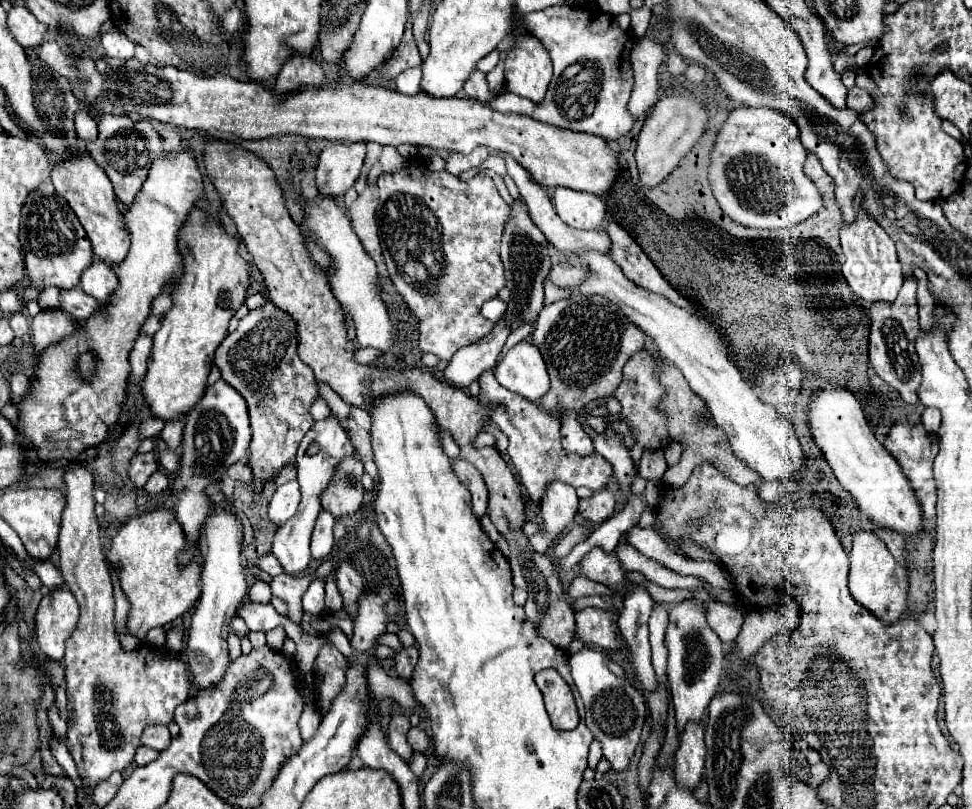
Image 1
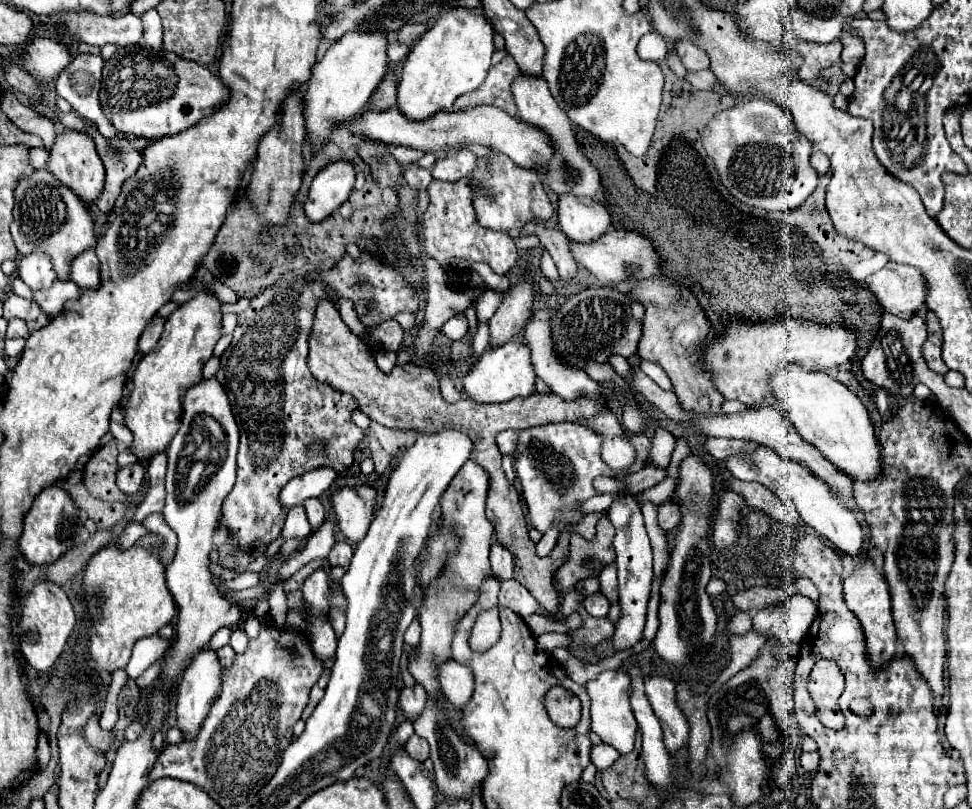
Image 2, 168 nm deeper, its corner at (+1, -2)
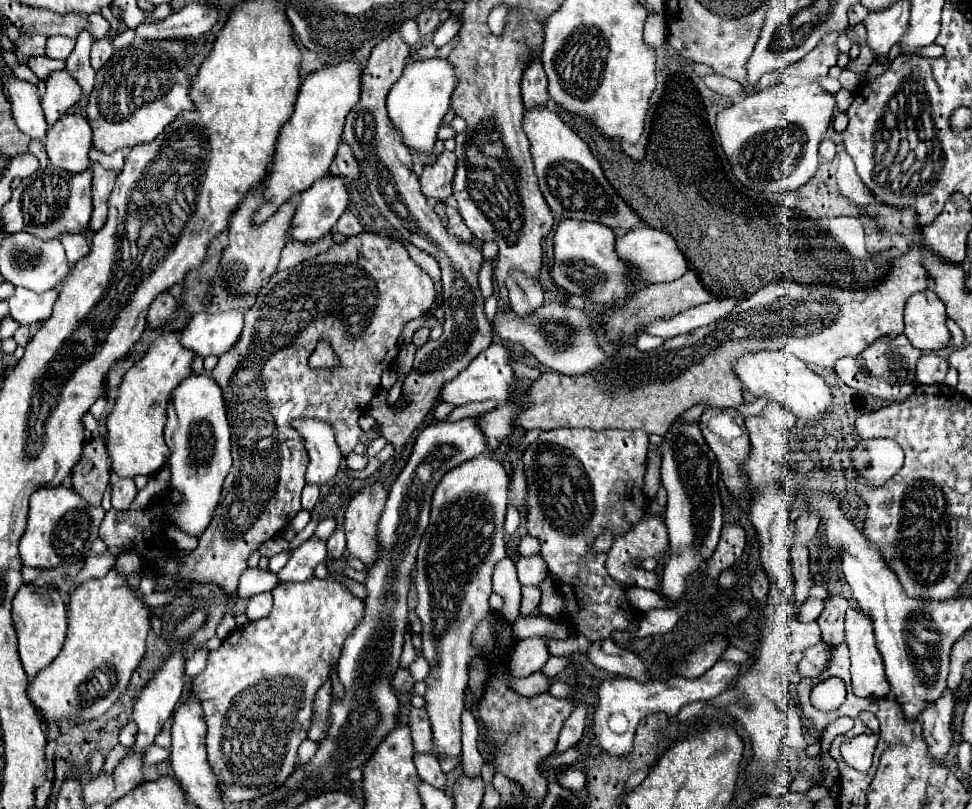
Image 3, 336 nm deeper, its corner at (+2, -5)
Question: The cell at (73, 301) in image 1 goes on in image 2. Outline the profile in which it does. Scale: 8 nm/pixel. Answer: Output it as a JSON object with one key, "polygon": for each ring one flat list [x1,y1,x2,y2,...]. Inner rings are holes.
{"polygon":[[54,281,50,289,32,291,32,301,38,303,38,307,48,315,56,317,62,313,62,305,68,299,76,299,80,295,80,287,72,281]]}

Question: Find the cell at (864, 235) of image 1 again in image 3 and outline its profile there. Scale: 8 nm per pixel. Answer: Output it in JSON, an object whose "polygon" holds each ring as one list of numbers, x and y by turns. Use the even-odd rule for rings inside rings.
{"polygon":[[927,288,909,296,903,316,903,334,915,348,927,352,947,346,949,330,945,328,945,304,933,290]]}

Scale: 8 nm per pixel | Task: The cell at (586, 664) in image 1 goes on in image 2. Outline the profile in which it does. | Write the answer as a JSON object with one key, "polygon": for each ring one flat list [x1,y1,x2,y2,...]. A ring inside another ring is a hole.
{"polygon":[[602,671,598,679,586,683,586,691,592,699,592,731,608,745,612,745,620,755,634,749,636,719,630,707,630,675,624,671]]}

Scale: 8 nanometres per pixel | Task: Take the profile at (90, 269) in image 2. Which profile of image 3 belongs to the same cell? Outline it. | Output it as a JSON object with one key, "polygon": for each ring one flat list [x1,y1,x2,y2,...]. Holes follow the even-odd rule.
{"polygon":[[65,234,65,236,61,238,61,244,63,244,63,248,65,248,67,262,69,262,71,268,79,262,79,258,85,258,85,256,89,254,89,250,91,250,85,234]]}

